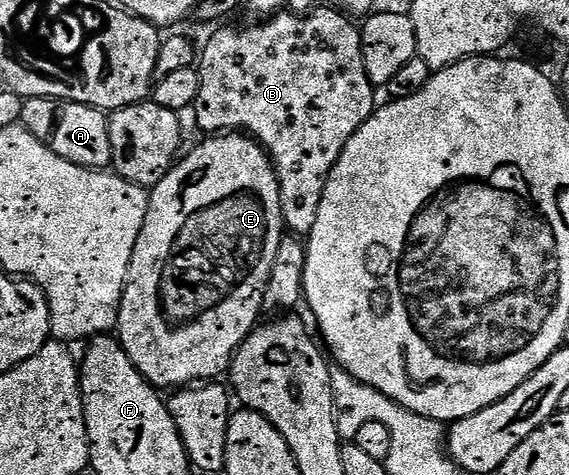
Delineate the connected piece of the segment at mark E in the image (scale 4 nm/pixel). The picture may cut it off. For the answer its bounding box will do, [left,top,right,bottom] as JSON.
[119,133,286,389]

